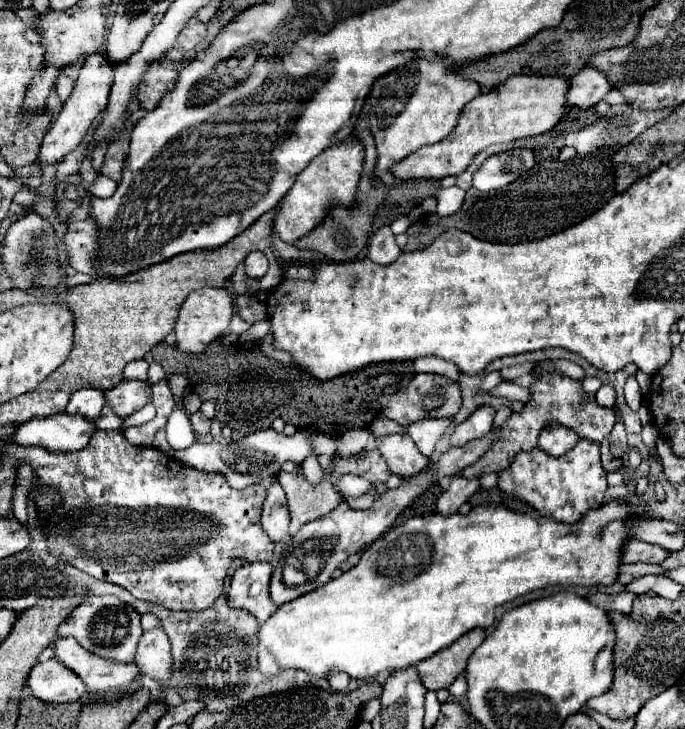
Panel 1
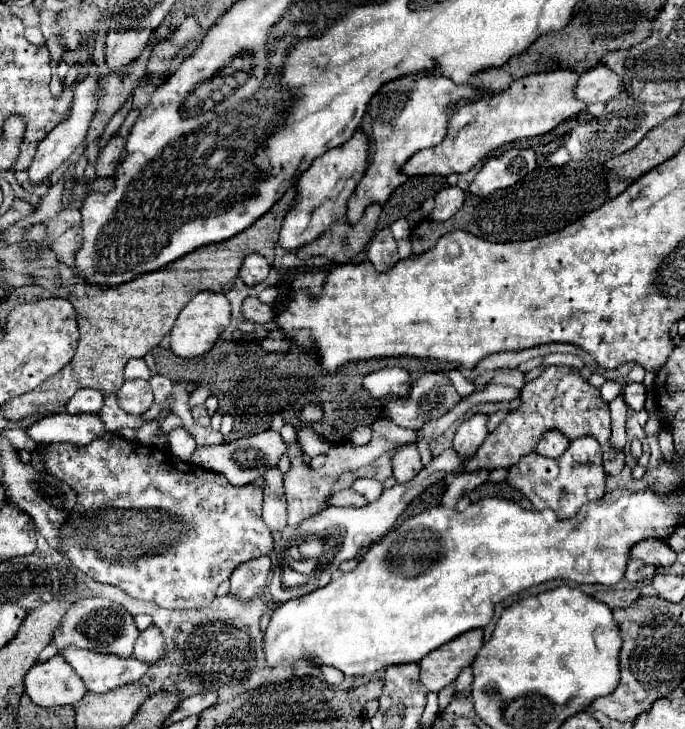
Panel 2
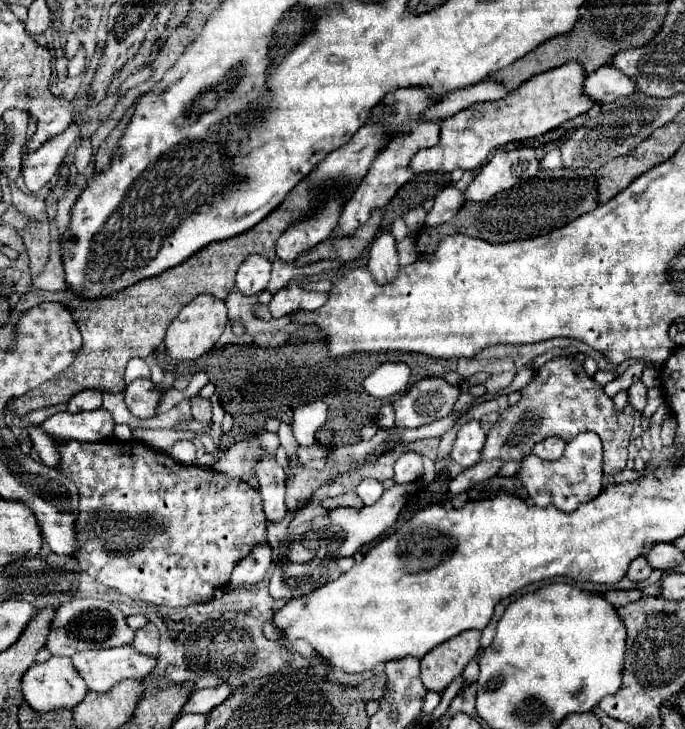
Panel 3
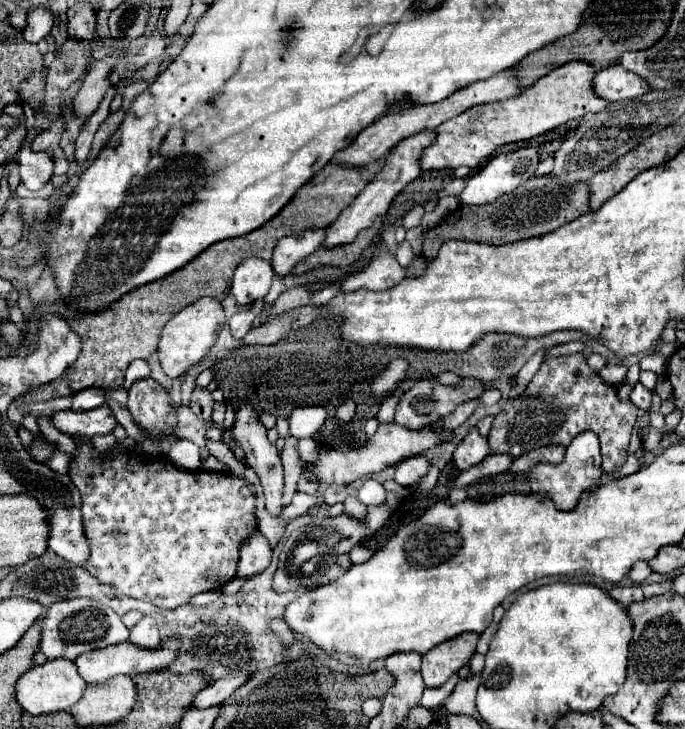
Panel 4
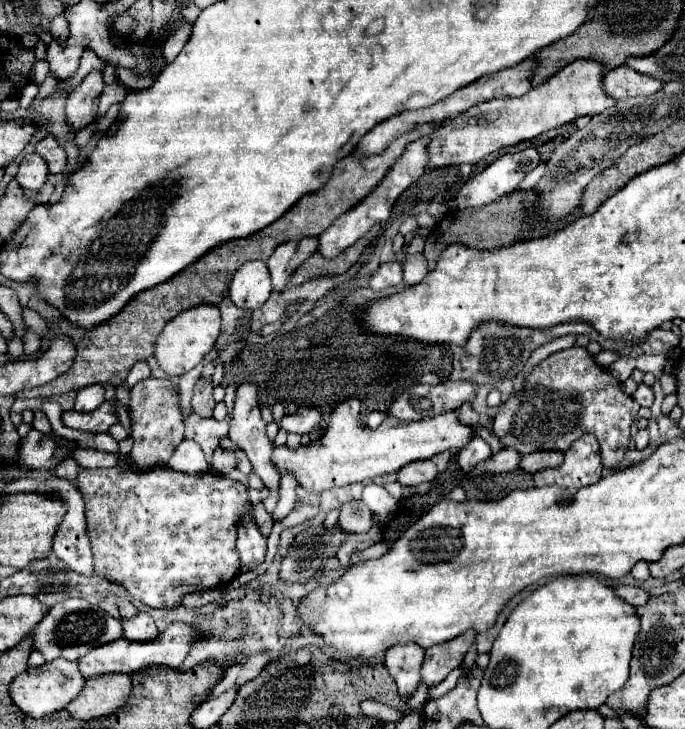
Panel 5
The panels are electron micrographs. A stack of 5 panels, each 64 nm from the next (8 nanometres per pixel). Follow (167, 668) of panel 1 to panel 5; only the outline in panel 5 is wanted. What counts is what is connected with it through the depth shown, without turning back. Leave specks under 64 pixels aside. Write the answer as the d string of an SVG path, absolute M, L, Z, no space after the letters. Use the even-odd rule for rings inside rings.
M138 614L132 620L122 620L124 638L134 642L150 642L158 636L158 628L148 614Z

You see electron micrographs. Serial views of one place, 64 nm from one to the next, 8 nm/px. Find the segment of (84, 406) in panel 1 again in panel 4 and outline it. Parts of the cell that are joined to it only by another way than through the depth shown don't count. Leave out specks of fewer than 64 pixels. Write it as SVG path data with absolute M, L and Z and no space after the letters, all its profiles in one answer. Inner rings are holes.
M88 388L88 390L80 390L78 394L74 394L72 410L94 410L94 408L100 408L104 402L106 402L104 390Z

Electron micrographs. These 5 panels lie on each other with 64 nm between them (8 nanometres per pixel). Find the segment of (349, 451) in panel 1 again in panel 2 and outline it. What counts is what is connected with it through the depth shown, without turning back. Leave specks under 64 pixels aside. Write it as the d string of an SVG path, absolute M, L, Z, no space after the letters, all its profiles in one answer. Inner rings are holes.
M360 426L360 428L356 428L356 430L350 434L350 438L348 438L346 444L350 444L350 446L364 446L364 444L370 442L370 434L372 434L370 426Z

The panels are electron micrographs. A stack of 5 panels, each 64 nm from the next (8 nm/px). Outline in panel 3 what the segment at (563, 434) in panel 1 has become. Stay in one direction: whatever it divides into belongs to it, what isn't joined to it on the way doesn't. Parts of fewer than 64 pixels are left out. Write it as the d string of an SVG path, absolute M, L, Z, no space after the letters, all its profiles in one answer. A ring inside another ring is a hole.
M550 436L550 438L546 438L544 442L536 444L532 452L534 452L538 458L544 458L544 460L558 460L558 458L562 456L564 448L566 448L566 442L564 442L562 438Z

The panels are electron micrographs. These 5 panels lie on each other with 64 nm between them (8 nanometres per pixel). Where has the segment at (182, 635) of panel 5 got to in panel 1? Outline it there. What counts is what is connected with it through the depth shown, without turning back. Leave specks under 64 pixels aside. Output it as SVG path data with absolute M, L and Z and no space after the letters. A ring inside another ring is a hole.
M56 638L54 658L74 670L88 690L108 690L112 686L122 686L140 672L134 662L104 662L102 658L88 654L88 650L78 646L74 638Z

